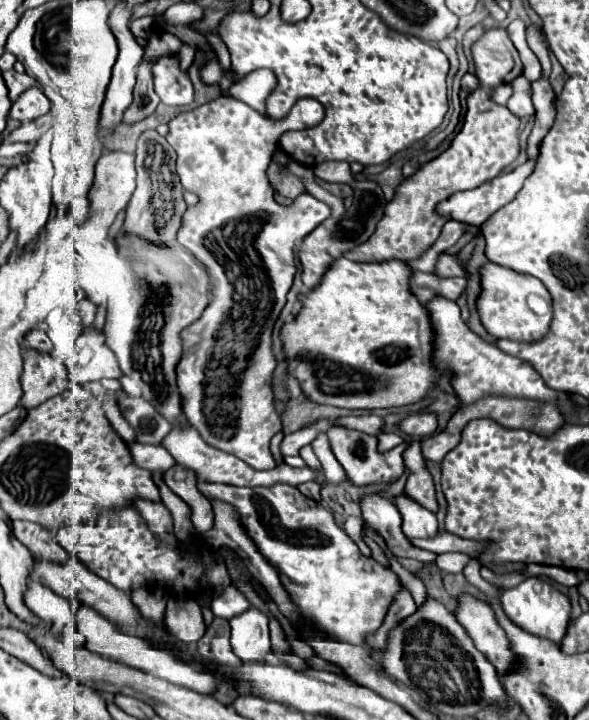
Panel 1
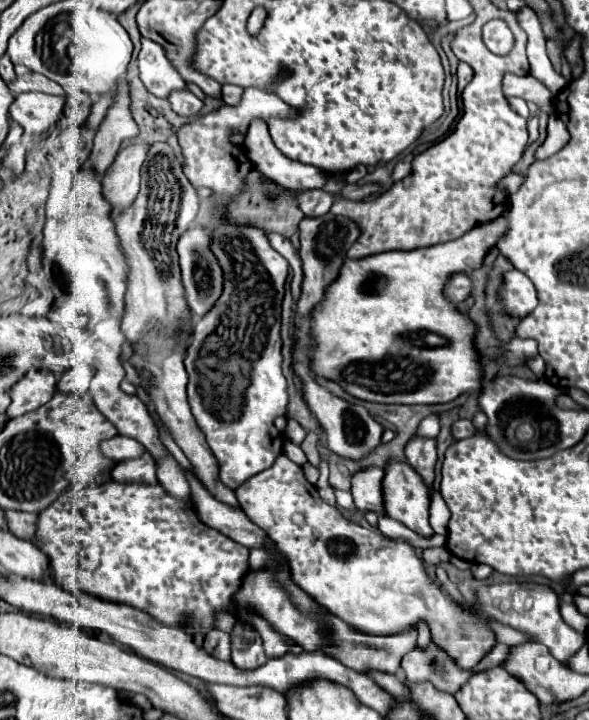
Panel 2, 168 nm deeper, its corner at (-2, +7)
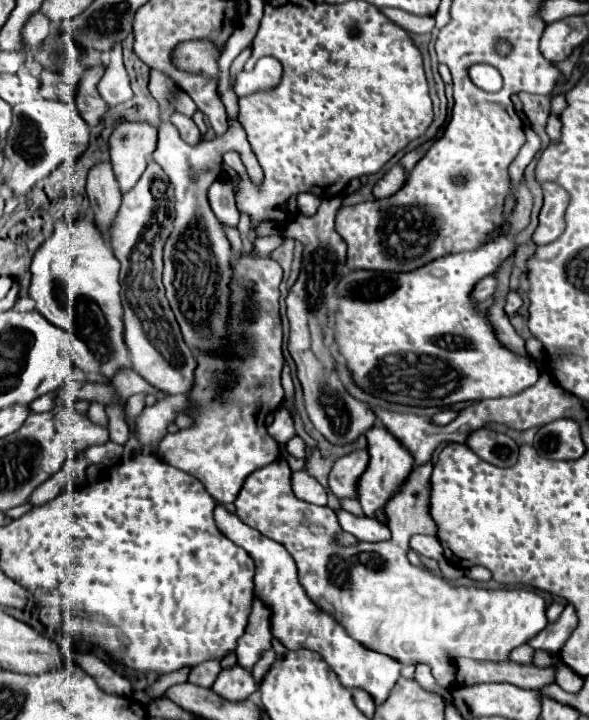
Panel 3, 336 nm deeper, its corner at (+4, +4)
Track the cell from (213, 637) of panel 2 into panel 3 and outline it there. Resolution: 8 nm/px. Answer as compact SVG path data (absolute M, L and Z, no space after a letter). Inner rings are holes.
M204 662L204 664L198 664L190 670L188 674L188 682L196 684L196 686L202 686L202 688L210 688L216 680L216 676L220 674L220 662Z

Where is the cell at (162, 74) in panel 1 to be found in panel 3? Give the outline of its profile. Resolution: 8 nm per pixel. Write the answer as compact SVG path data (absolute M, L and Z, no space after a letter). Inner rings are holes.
M176 112L176 114L172 116L172 122L174 122L174 126L178 128L180 136L182 136L188 144L198 144L198 142L200 142L200 130L198 130L198 126L194 124L192 118L186 118L184 114Z

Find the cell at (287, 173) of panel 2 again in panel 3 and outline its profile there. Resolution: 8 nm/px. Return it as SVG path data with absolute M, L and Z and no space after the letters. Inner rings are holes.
M252 44L248 46L248 48L244 48L244 52L240 52L240 56L234 60L234 64L232 64L232 70L230 70L230 74L232 74L232 80L236 78L236 72L240 72L242 68L244 68L244 64L248 62L248 58L250 58L250 54L252 54Z

